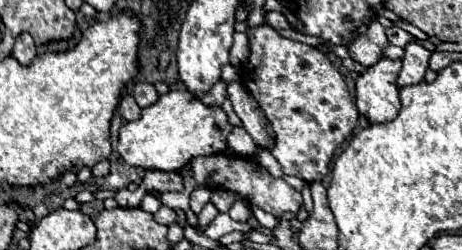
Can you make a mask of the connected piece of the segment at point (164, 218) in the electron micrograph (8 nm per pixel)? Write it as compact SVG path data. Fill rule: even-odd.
M161 206L161 210L159 212L155 212L155 216L153 216L159 224L165 224L165 226L171 226L171 224L175 224L177 222L177 212L175 210L171 210L171 208L167 208L167 206Z

